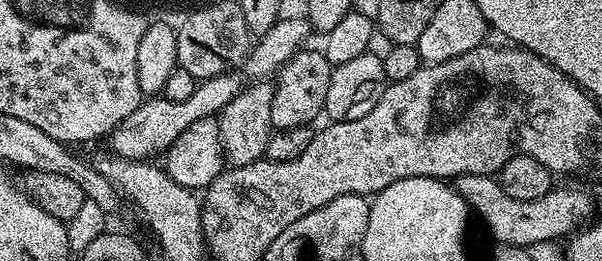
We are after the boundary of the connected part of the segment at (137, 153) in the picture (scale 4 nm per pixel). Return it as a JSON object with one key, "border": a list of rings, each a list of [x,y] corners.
{"border":[[[231,71],[199,80],[192,95],[188,95],[188,99],[183,101],[173,101],[165,95],[154,95],[143,100],[142,104],[136,107],[136,111],[132,111],[132,115],[128,115],[128,119],[120,122],[117,129],[110,134],[109,148],[117,156],[134,161],[154,159],[157,153],[158,156],[165,154],[166,150],[172,147],[172,143],[176,143],[180,131],[188,131],[192,123],[205,117],[217,118],[222,108],[232,103],[232,99],[244,88],[244,81],[241,81],[238,75],[237,72]]]}

